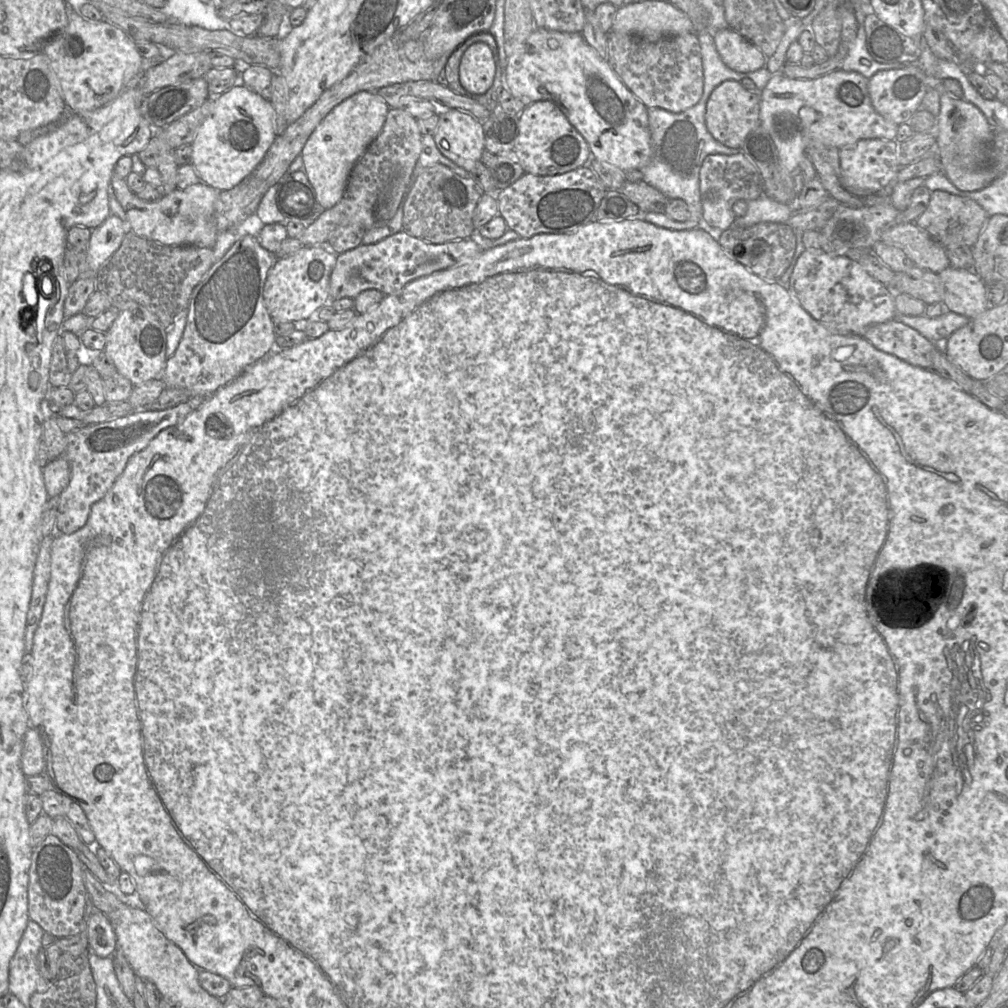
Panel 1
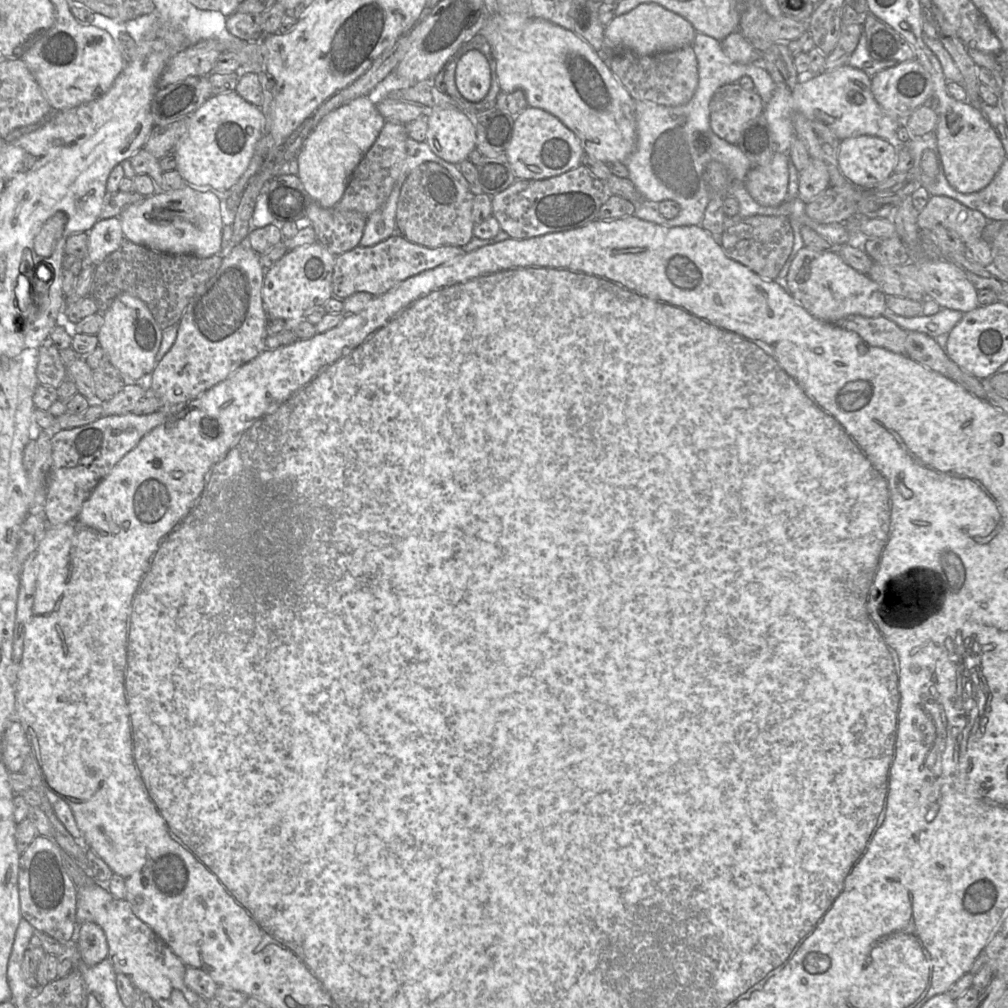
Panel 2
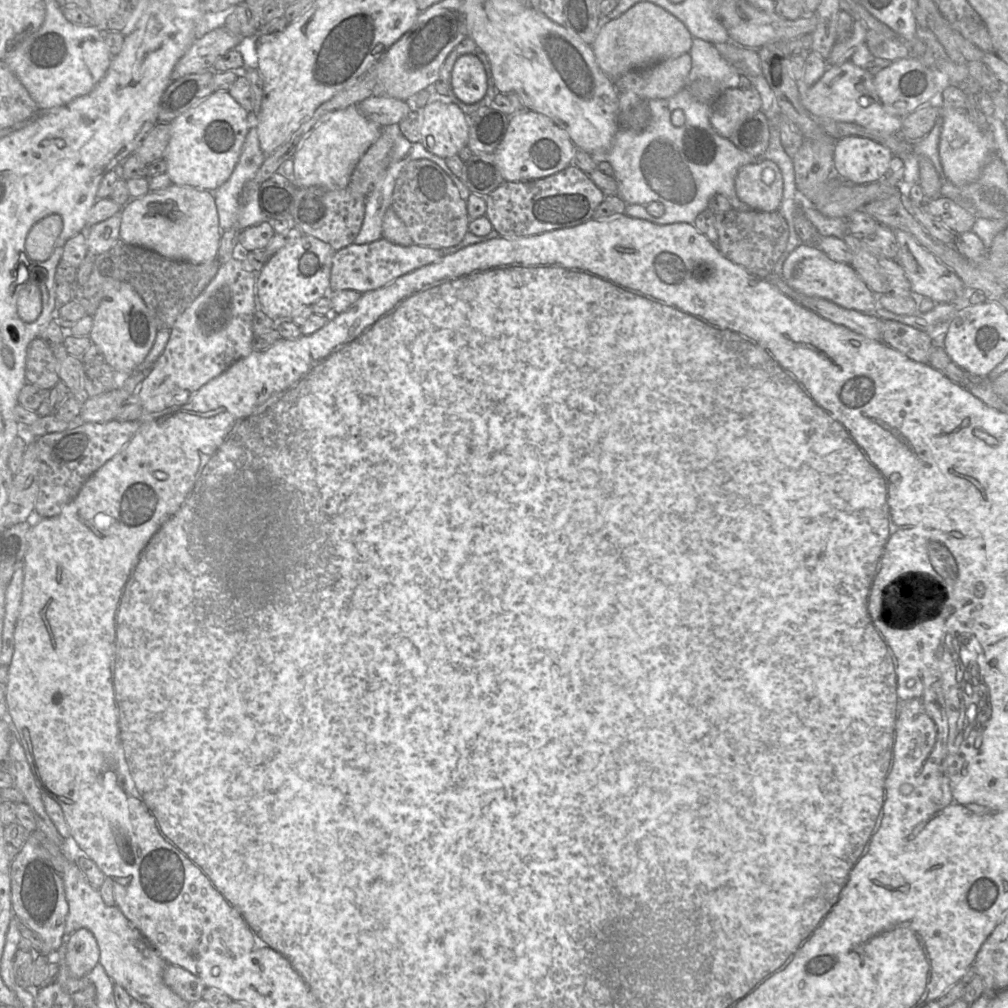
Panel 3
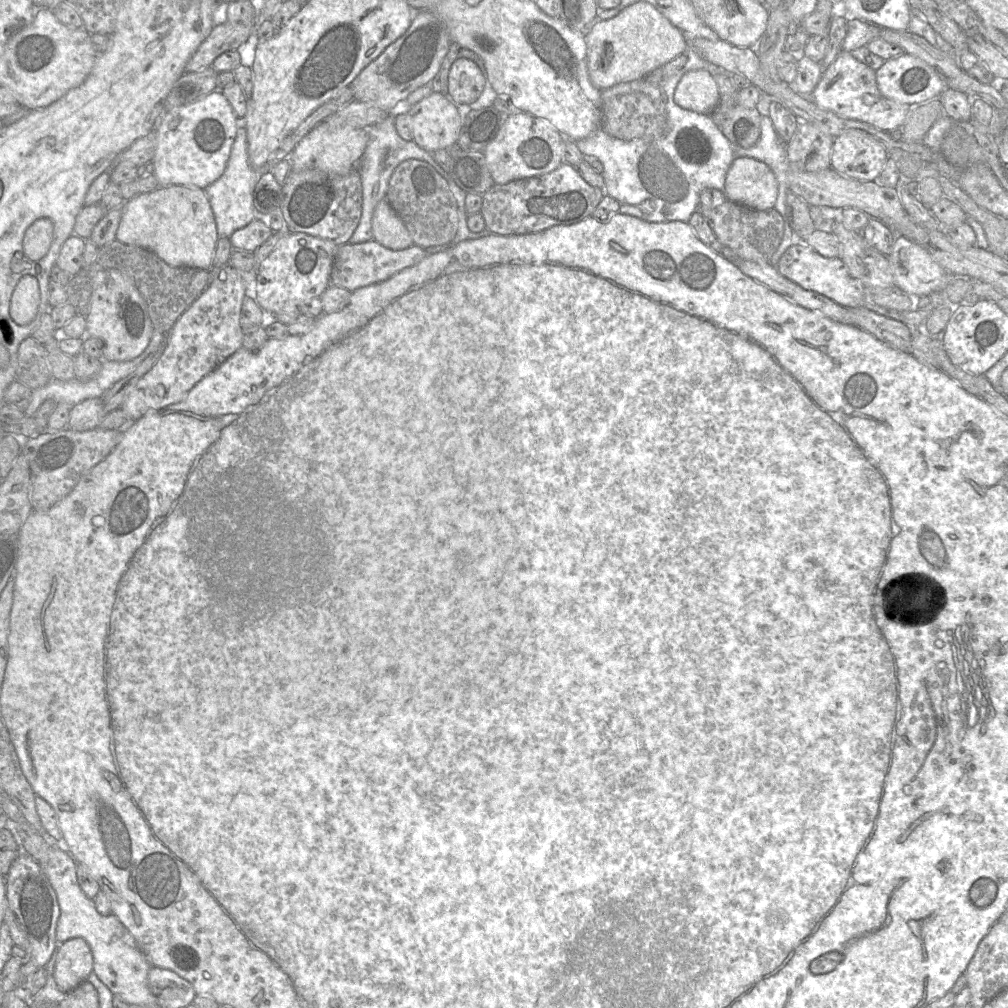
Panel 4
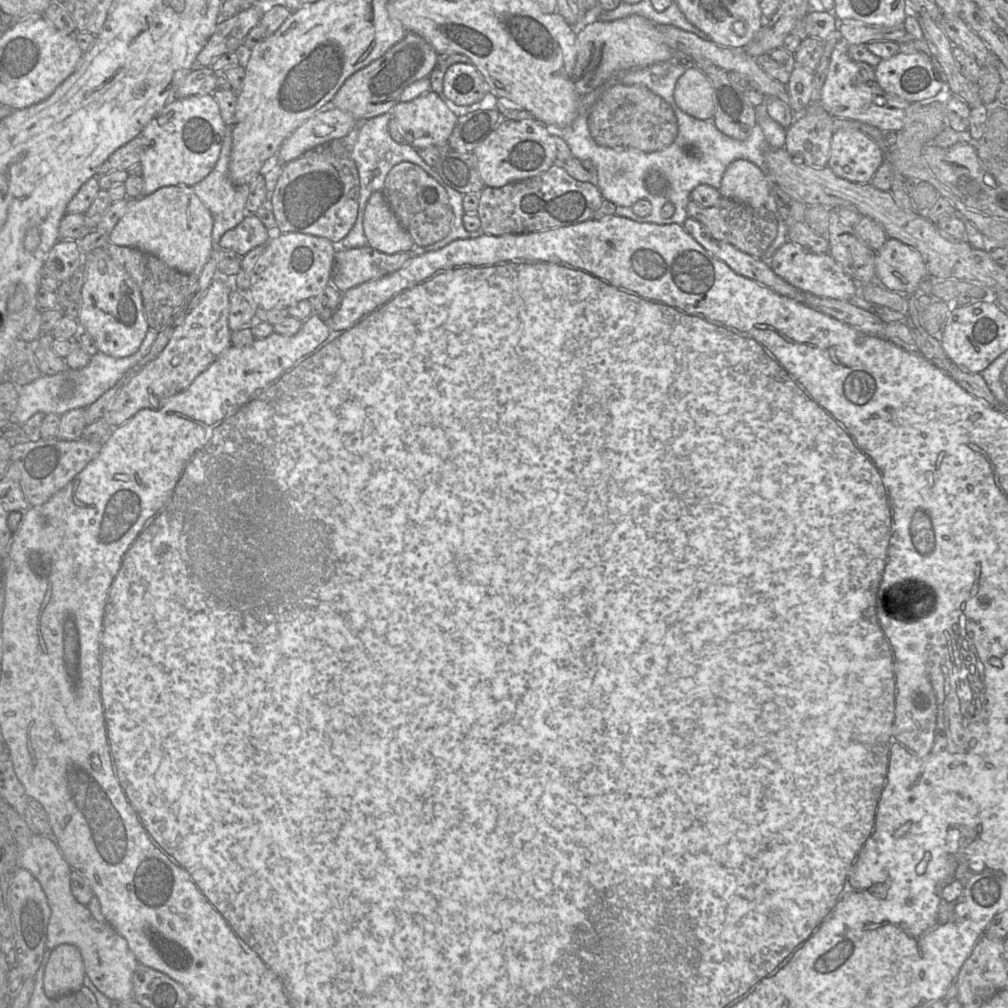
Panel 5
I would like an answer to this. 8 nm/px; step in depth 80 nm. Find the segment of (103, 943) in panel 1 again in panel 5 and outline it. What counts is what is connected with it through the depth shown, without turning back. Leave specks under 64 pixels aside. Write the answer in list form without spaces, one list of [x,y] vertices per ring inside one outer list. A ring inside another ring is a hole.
[[[62,944],[50,952],[43,975],[43,989],[50,999],[77,992],[86,976],[80,950],[72,944]]]

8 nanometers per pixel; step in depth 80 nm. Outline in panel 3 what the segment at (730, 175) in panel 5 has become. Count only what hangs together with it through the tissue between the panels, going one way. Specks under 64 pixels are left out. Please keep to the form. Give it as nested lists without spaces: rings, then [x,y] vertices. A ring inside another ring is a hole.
[[[761,159],[739,169],[735,189],[738,198],[752,210],[779,211],[783,177],[773,161]]]

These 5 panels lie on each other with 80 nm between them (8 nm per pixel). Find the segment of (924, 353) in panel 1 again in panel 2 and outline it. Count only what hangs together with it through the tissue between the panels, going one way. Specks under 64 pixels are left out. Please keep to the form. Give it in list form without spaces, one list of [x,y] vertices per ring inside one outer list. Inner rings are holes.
[[[849,316],[837,324],[845,330],[855,332],[873,347],[883,348],[897,354],[905,354],[908,331],[884,316]]]

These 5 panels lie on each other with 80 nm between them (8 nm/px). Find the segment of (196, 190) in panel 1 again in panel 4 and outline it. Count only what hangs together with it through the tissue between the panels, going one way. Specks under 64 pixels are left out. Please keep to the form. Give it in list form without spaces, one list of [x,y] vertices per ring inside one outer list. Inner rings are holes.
[[[171,185],[137,194],[124,201],[116,240],[147,249],[172,267],[209,270],[218,233],[214,215],[203,189],[197,186]]]

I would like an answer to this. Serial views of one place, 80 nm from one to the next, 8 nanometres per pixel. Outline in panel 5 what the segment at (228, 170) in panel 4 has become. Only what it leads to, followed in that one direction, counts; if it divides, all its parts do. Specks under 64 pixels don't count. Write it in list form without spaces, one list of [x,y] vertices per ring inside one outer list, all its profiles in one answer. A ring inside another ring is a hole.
[[[226,126],[222,147],[215,167],[203,180],[192,187],[196,196],[200,199],[204,206],[207,207],[212,215],[213,228],[211,238],[214,249],[221,248],[219,246],[219,241],[223,234],[228,230],[235,228],[246,216],[245,204],[248,197],[249,187],[247,184],[240,186],[234,185],[228,176],[231,146],[232,131],[231,127]]]

